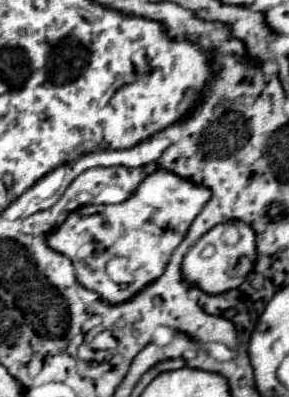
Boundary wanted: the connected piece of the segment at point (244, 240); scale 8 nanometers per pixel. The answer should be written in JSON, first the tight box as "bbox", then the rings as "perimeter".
{"bbox":[181,221,257,295],"perimeter":[[[233,221],[233,225],[239,231],[239,241],[235,245],[227,245],[223,243],[221,235],[227,229],[227,225],[215,225],[211,231],[207,231],[185,255],[183,265],[181,265],[181,273],[183,273],[183,281],[189,285],[195,285],[197,289],[201,289],[207,295],[221,295],[225,291],[237,289],[247,273],[253,269],[257,253],[255,253],[255,233],[249,225],[241,223],[241,221]]]}

